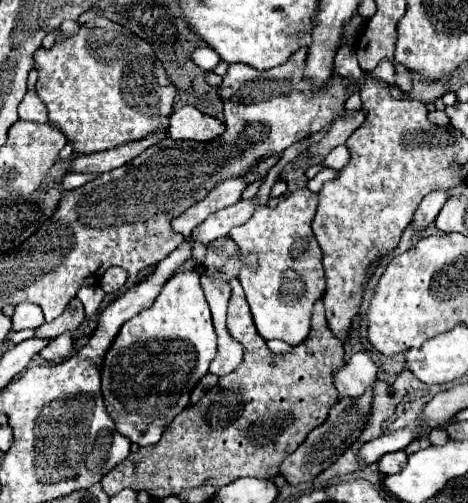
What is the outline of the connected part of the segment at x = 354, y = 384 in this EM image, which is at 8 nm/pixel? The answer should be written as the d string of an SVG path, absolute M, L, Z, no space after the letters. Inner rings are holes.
M354 353L340 371L336 371L336 389L340 397L358 399L366 393L366 389L374 387L378 367L368 353Z

